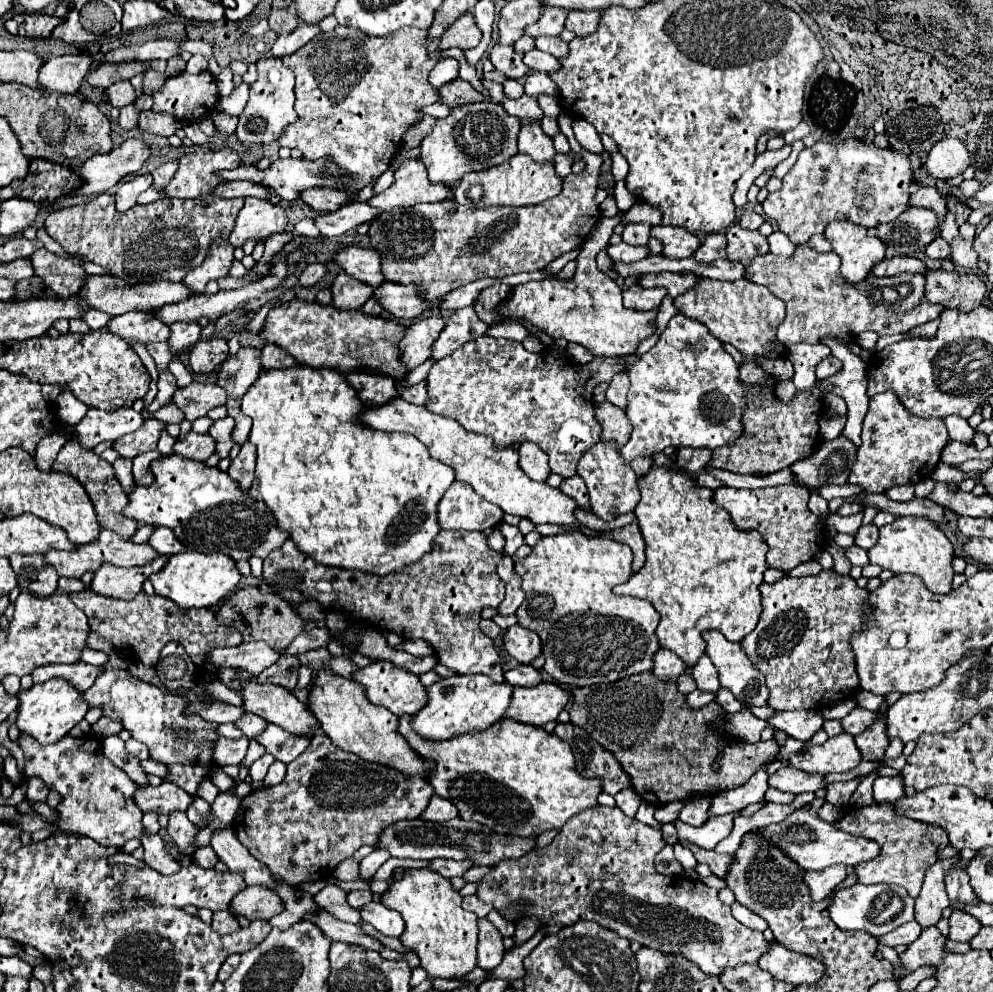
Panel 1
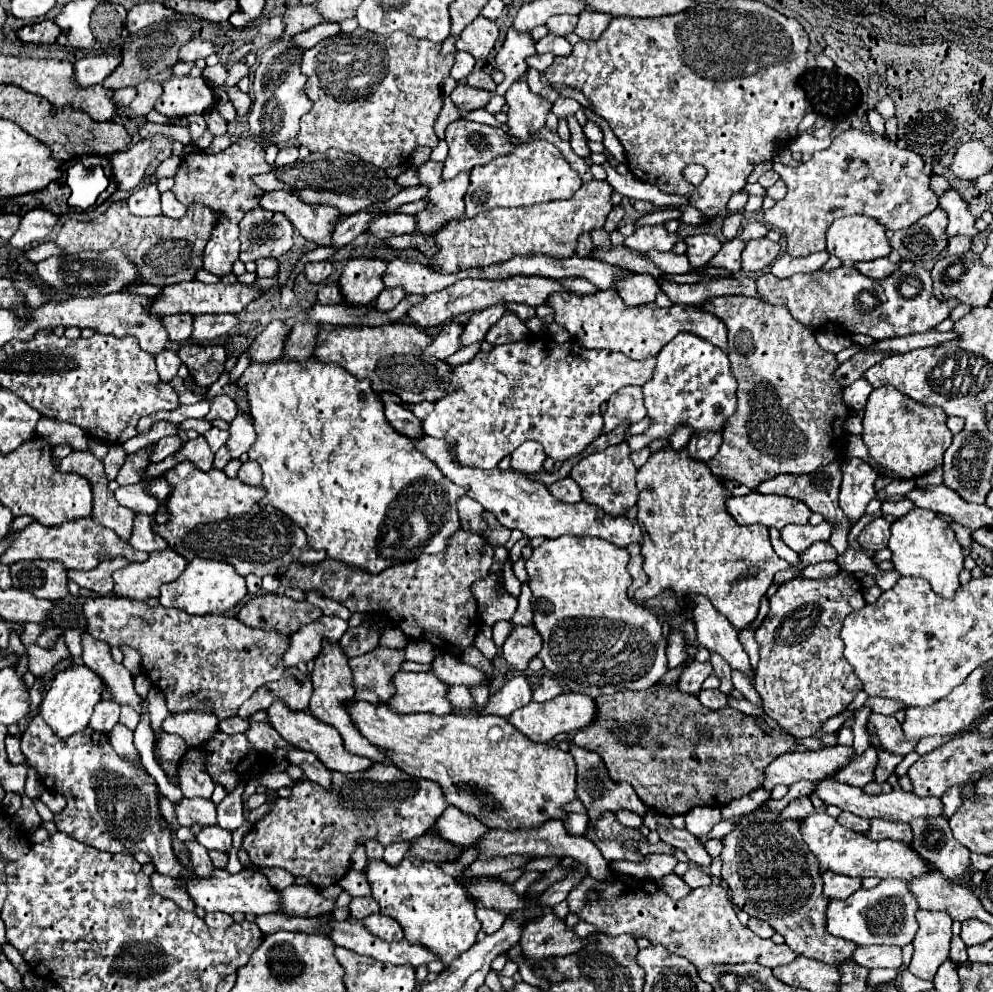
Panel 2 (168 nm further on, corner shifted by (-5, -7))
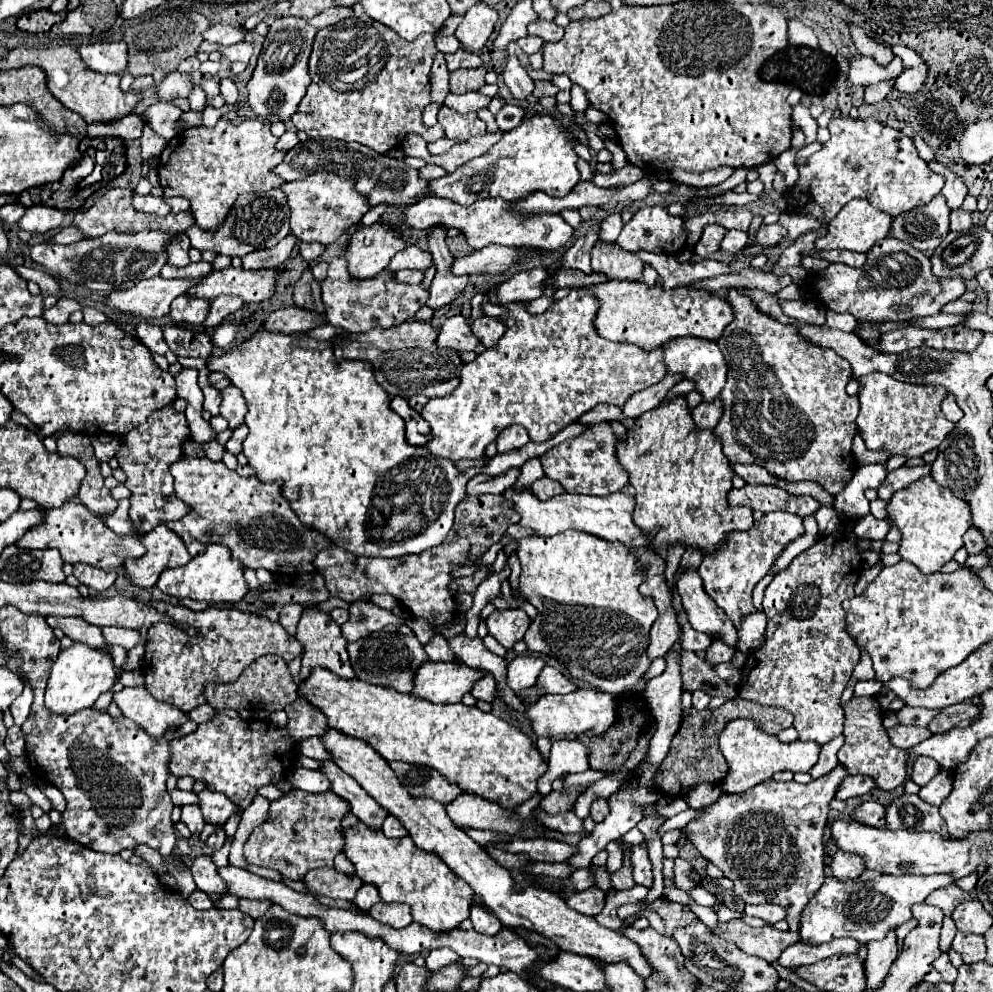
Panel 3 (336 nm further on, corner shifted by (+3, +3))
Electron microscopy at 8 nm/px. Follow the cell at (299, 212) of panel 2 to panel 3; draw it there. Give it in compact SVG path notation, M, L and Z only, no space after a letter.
M315 172L305 180L287 182L283 184L283 192L289 196L291 232L299 242L333 244L341 234L347 234L353 224L359 224L371 208L367 196L355 190L355 178L345 178L335 172Z

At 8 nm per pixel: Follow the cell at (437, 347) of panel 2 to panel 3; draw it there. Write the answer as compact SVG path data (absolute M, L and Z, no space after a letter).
M453 316L449 318L441 330L439 330L439 338L437 338L437 346L439 348L449 348L449 350L475 350L477 346L477 338L471 332L469 322L463 316Z

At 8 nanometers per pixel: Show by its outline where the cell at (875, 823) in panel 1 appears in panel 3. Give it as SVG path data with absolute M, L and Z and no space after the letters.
M949 884L949 886L943 886L943 888L935 890L935 892L931 892L925 902L931 904L931 906L941 908L945 916L951 916L951 912L955 910L955 906L961 904L961 902L965 902L965 900L969 900L969 898L971 896L967 892L959 890L955 884Z

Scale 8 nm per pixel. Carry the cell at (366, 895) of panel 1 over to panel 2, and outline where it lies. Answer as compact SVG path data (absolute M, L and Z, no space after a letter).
M371 896L353 898L351 904L349 904L349 916L351 916L351 920L361 920L361 918L373 914L373 912L379 912L379 904Z

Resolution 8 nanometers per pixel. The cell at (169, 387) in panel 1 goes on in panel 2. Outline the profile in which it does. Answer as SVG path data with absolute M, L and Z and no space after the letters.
M163 350L157 356L159 356L157 358L157 372L159 372L161 382L171 382L177 376L177 370L181 366L179 356L175 352L169 352L169 350Z

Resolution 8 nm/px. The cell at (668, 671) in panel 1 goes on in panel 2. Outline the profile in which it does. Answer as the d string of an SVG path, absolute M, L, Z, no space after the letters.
M693 660L693 662L689 662L689 664L681 670L681 676L679 676L679 680L677 680L675 686L677 686L681 692L697 694L697 692L701 690L703 680L705 680L711 672L713 672L713 668L711 668L709 662L697 662L697 660Z

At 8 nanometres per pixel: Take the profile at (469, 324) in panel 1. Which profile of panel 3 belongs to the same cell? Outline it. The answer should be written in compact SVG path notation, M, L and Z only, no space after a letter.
M537 266L533 270L515 272L507 282L497 288L497 296L501 302L513 300L535 300L543 294L543 284L547 280L547 270Z

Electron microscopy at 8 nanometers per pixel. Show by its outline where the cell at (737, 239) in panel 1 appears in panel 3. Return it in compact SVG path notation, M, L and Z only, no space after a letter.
M763 224L757 232L757 244L759 246L775 246L785 238L787 230L781 224Z

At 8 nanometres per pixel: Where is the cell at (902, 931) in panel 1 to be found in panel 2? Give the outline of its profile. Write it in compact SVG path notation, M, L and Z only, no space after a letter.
M861 946L853 952L853 960L867 968L899 968L901 948L899 946Z

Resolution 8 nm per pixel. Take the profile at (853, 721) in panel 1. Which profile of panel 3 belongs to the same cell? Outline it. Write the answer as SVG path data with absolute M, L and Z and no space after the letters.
M895 726L889 732L889 738L891 742L897 746L897 748L903 748L903 750L909 750L913 746L917 746L919 742L927 740L929 736L933 736L933 732L929 728L919 728L919 726Z

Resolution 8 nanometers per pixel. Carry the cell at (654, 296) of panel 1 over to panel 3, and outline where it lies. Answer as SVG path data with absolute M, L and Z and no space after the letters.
M601 238L591 250L591 266L595 272L607 274L611 280L643 280L643 262L633 252Z

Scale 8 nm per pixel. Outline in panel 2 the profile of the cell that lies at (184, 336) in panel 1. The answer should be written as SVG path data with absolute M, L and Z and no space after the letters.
M203 314L193 320L193 334L195 342L209 342L217 336L227 334L237 324L235 314Z

